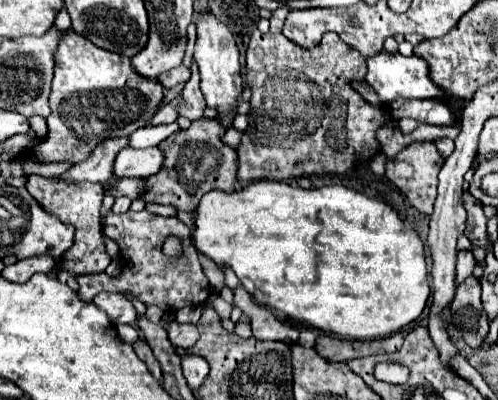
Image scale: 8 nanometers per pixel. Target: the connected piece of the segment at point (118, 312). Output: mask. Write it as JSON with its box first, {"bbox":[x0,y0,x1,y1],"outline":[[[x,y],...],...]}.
{"bbox":[94,293,136,325],"outline":[[[98,293],[94,297],[94,305],[98,309],[102,309],[114,325],[118,325],[118,323],[132,325],[136,321],[136,309],[120,293]]]}

